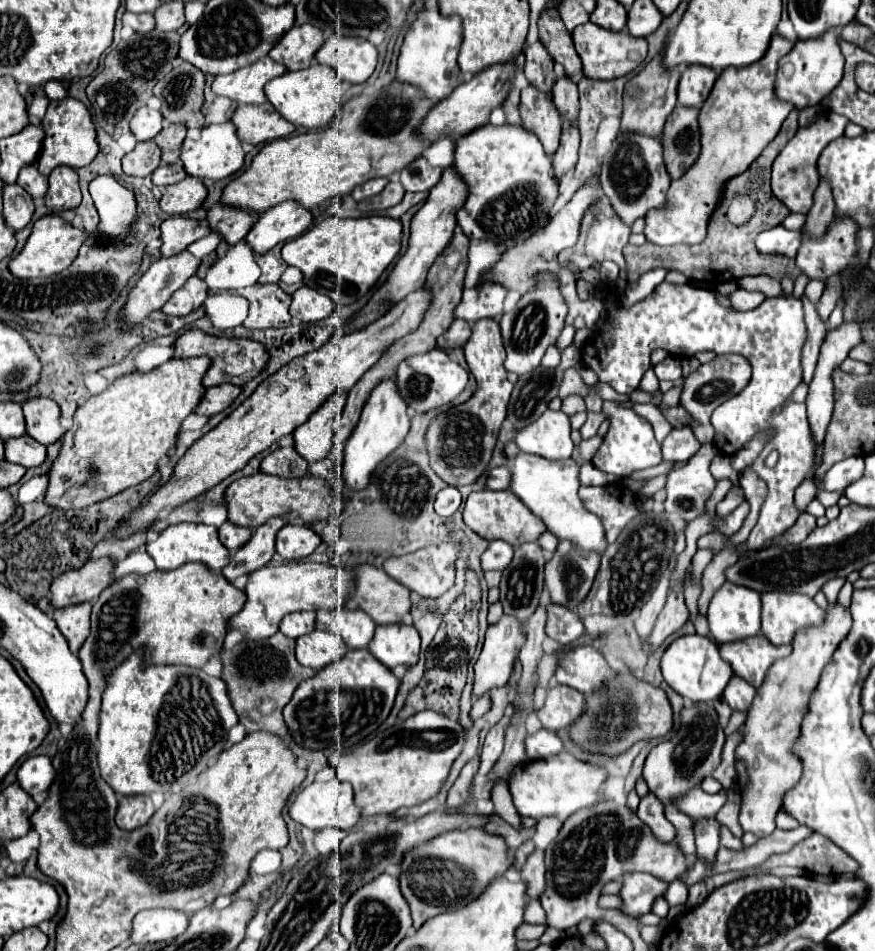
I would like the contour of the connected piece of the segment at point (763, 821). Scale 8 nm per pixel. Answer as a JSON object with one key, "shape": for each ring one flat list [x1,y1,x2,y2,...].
{"shape":[[835,603,825,611,825,621,819,627,803,627,793,637,793,651,789,657,779,659,769,669,763,685,757,689,757,697,749,709,749,717,743,725,743,743,737,747,737,759,747,763,749,783,743,789,739,823,743,831,751,831,757,837,767,837,775,829,775,815,779,811,781,795,801,779,801,761,791,753,795,737,799,735,801,719,809,695,815,691,823,667,833,657,837,645,851,629,851,613,847,607]]}

